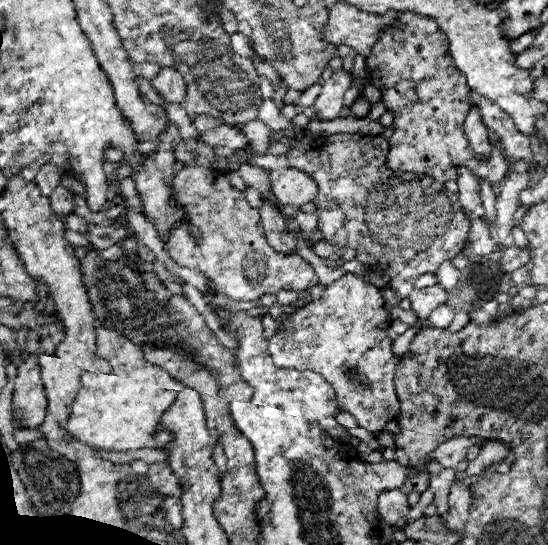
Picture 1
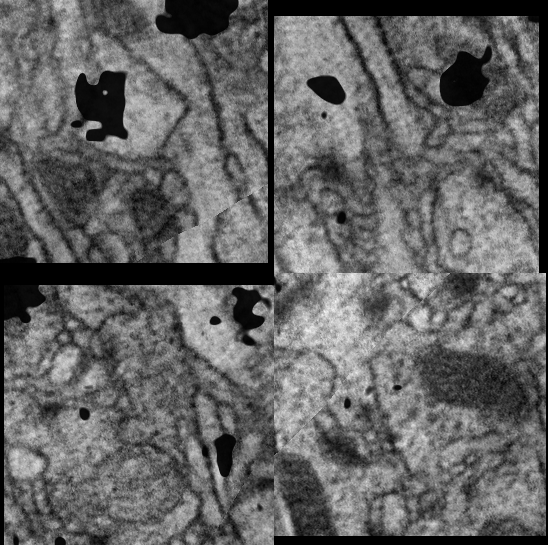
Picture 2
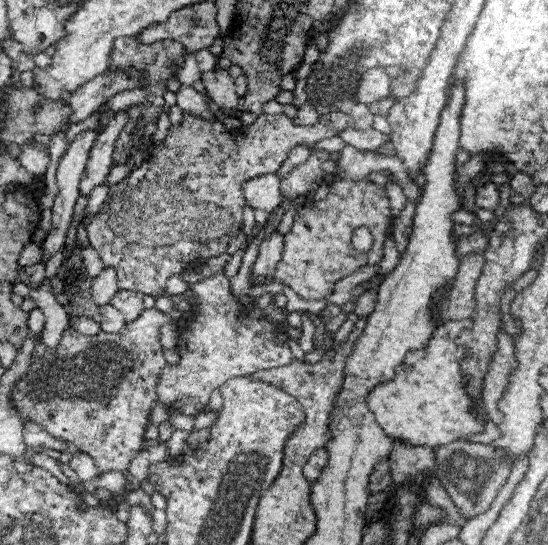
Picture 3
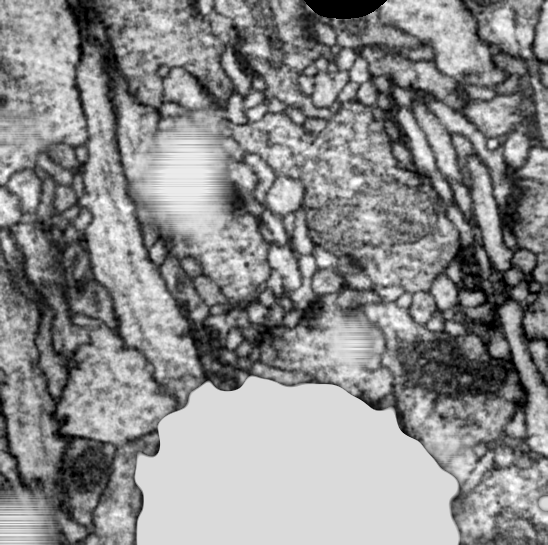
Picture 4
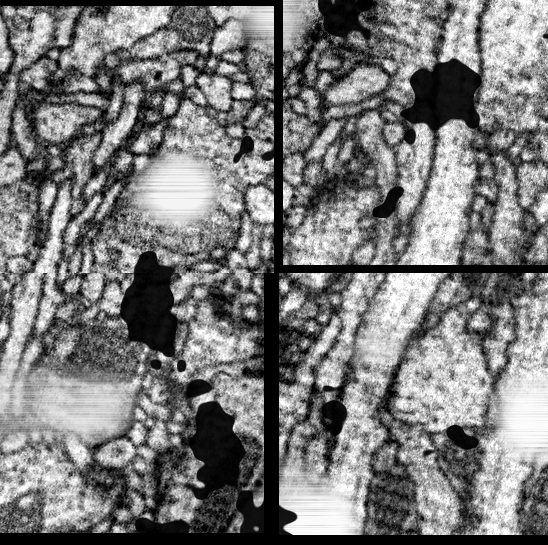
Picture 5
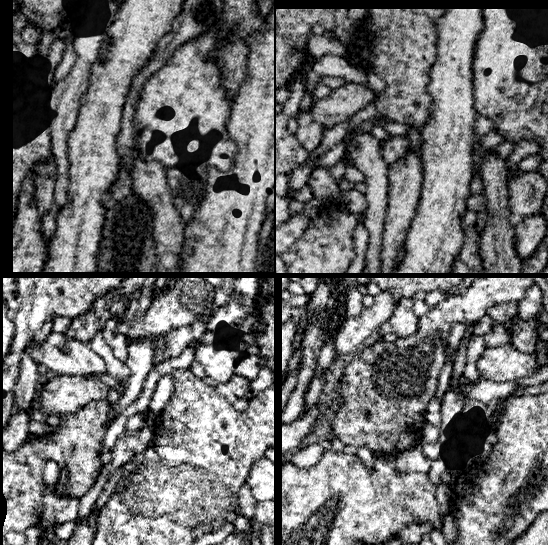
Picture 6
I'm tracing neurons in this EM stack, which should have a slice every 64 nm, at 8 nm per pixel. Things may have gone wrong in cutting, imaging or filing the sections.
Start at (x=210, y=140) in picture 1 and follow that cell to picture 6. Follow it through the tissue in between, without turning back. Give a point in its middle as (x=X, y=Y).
(x=397, y=148)

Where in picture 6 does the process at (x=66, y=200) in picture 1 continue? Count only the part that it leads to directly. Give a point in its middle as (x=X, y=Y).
(x=476, y=203)

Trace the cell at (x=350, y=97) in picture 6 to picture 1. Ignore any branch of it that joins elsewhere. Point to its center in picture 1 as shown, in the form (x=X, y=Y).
(x=170, y=84)

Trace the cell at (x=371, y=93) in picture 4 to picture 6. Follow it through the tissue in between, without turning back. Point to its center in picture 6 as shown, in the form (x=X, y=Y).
(x=161, y=396)

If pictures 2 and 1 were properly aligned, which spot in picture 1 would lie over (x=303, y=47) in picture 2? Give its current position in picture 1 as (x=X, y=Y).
(x=38, y=44)

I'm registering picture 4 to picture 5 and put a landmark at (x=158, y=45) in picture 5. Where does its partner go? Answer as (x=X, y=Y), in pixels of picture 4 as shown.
(x=388, y=40)

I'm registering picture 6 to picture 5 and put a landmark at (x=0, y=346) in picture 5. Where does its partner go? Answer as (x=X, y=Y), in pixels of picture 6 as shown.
(x=292, y=363)

